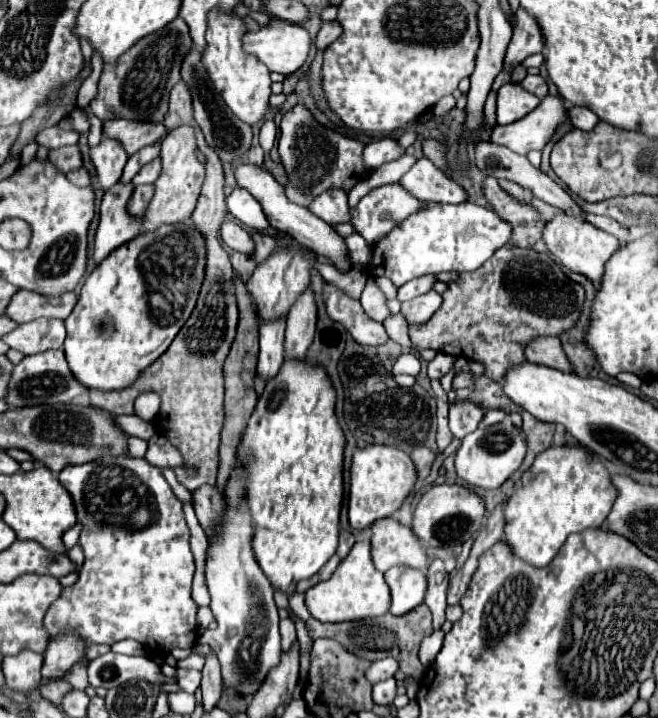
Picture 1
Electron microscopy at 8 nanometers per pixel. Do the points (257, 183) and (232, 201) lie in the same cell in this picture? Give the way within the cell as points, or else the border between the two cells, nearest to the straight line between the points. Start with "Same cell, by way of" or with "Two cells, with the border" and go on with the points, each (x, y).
Two cells, with the border (237, 186), (247, 189), (247, 192), (250, 192), (251, 196), (254, 196), (255, 200), (259, 201), (267, 220), (270, 222), (271, 228)

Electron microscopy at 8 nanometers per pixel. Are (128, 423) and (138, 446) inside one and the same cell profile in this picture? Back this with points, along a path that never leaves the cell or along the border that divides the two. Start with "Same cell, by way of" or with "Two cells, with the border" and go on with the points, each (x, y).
Two cells, with the border (128, 437), (140, 436), (141, 438), (144, 438), (146, 441), (148, 441)

